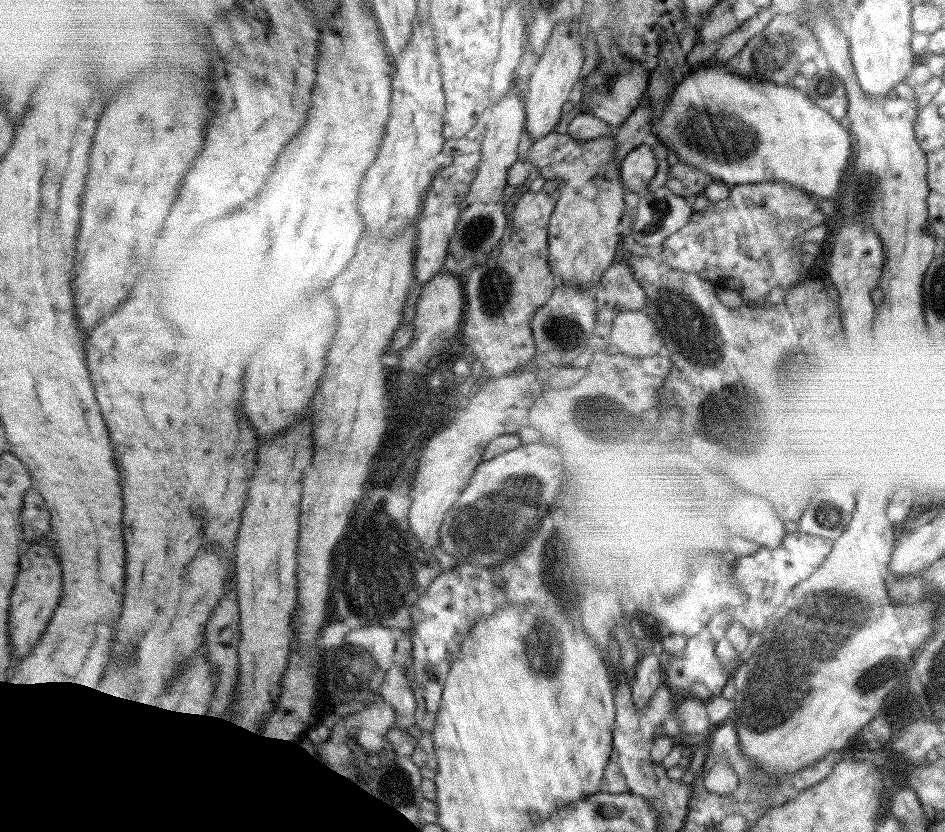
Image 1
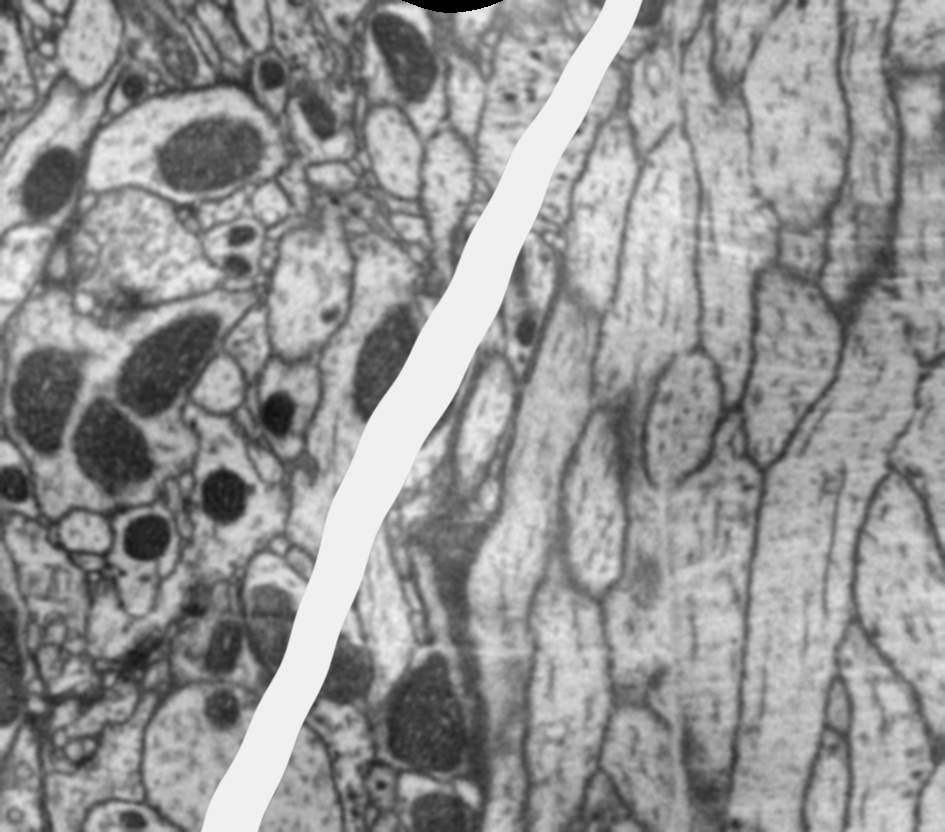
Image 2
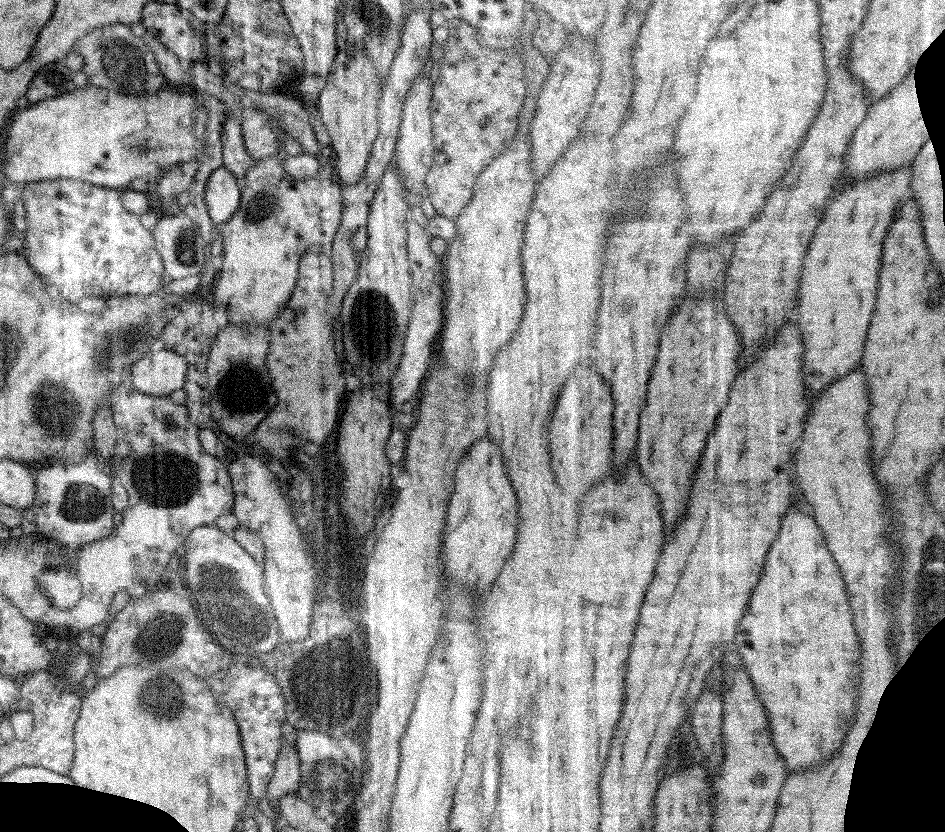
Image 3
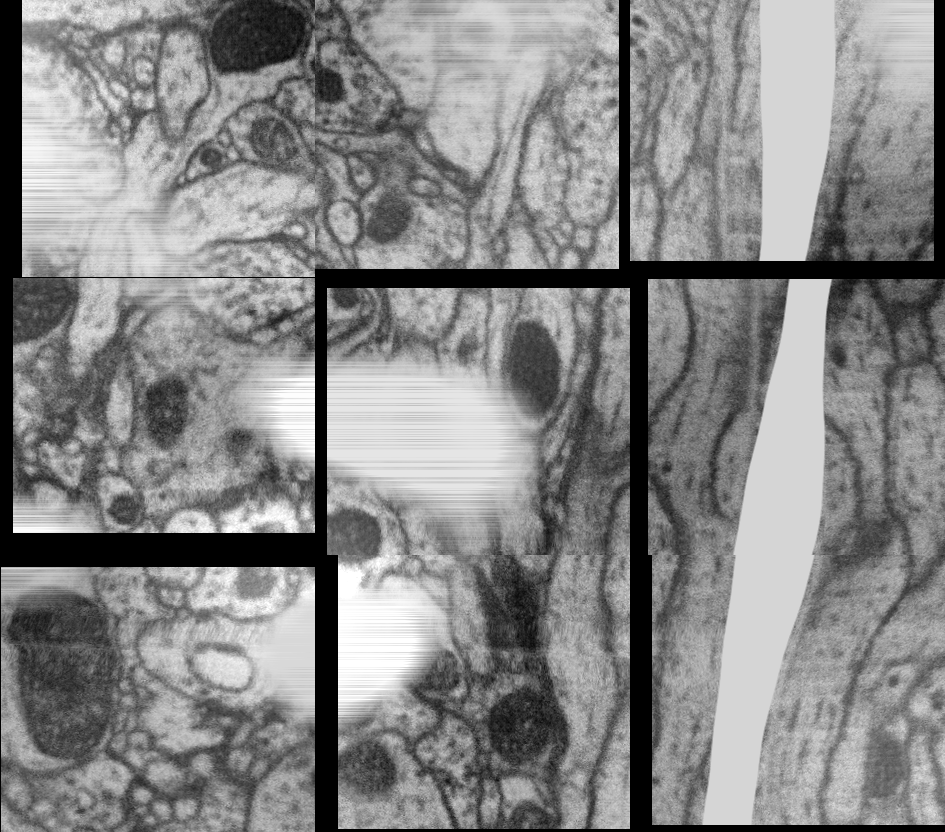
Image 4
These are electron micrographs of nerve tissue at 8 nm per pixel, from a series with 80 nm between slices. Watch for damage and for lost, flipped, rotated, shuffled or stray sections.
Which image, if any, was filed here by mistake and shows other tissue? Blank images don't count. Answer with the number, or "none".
none

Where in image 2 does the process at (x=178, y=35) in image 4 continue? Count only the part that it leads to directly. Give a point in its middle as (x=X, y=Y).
(x=94, y=32)

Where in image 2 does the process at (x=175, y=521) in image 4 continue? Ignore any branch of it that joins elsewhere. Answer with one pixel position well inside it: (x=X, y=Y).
(x=82, y=531)

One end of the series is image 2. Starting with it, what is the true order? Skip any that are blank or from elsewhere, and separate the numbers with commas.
2, 1, 3, 4

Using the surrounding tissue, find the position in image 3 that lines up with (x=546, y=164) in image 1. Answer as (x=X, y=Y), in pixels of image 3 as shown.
(x=327, y=218)

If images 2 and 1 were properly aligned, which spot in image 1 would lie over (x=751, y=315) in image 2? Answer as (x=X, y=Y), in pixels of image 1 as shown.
(x=220, y=125)

